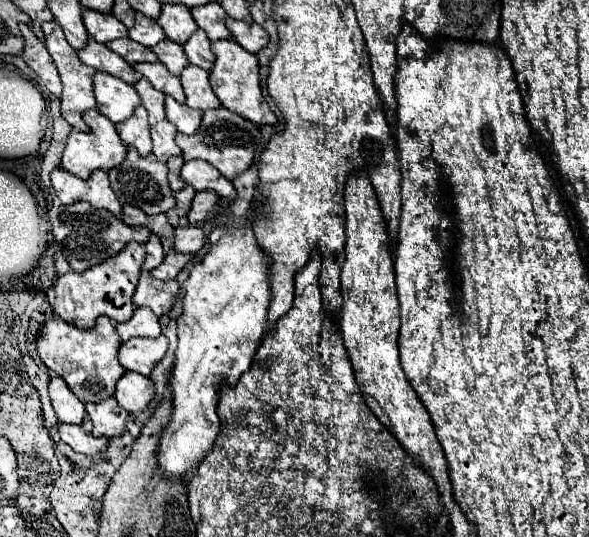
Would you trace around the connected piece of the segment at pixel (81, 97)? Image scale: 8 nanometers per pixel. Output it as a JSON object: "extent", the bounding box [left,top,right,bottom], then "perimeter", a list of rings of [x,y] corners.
{"extent":[42,21,96,131],"perimeter":[[[50,21],[50,23],[44,23],[42,25],[42,31],[46,35],[46,49],[50,51],[56,67],[58,67],[58,73],[62,77],[62,85],[64,85],[64,91],[62,91],[62,117],[76,129],[76,131],[88,131],[88,125],[82,121],[82,113],[88,111],[88,109],[96,109],[96,99],[94,99],[94,69],[90,69],[88,65],[84,65],[80,59],[78,59],[78,53],[66,43],[66,37],[64,37],[64,31],[62,27],[58,27],[58,23]]]}

